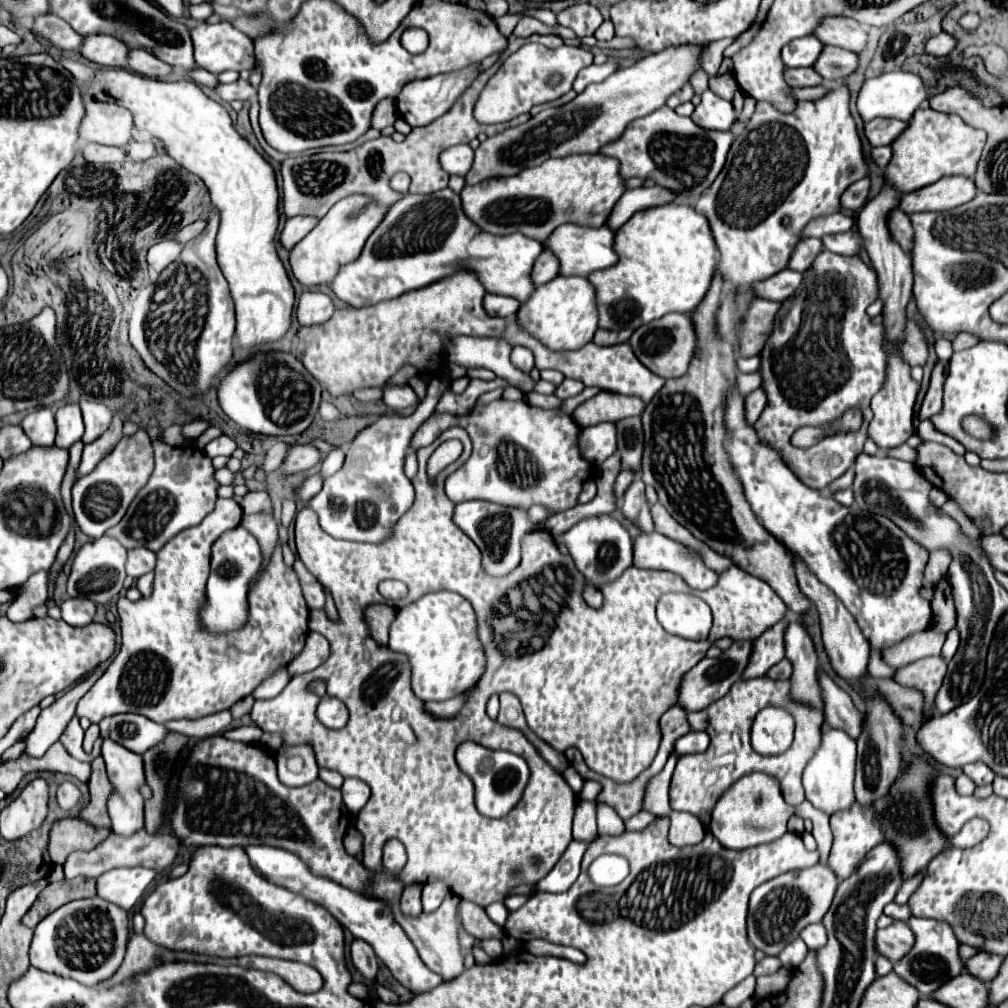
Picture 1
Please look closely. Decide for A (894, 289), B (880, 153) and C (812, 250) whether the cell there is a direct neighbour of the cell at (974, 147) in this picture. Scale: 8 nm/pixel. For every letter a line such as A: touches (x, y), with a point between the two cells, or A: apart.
A: touches (895, 187)
B: touches (891, 156)
C: apart

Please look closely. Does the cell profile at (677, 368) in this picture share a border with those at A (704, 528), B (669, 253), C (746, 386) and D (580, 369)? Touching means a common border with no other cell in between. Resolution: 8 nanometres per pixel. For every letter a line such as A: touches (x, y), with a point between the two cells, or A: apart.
A: touches (695, 350)
B: touches (660, 317)
C: apart
D: touches (643, 363)

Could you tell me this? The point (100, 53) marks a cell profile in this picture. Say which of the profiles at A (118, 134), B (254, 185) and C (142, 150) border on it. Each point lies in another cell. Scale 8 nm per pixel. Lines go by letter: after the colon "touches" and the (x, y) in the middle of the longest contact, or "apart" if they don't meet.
A: apart
B: touches (114, 67)
C: apart

